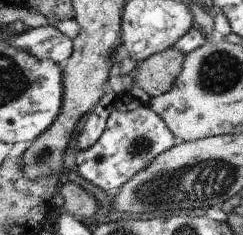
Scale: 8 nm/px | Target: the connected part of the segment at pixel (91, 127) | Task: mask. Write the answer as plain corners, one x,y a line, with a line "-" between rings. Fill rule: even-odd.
107,92
99,98
99,102
97,102
97,106
89,112
89,116
85,118
85,122
83,122
83,128
81,128
81,132
77,134
77,138
75,138
75,144
77,144
78,150
83,150
83,148
89,148
99,136
103,132
103,128
105,128
105,121
109,114
111,114
111,102
113,102
113,98
115,98
114,92

